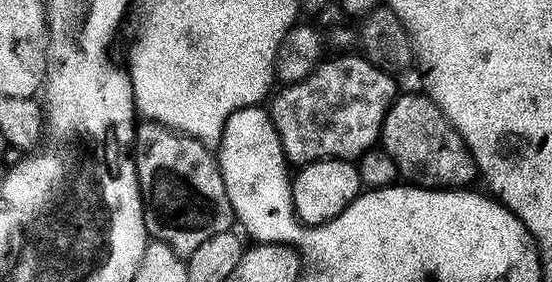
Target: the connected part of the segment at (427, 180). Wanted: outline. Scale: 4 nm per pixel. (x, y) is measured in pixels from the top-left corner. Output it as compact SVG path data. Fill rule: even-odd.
M419 92L419 94L400 93L396 97L386 120L383 121L381 149L390 156L400 175L412 186L423 186L427 190L467 188L472 185L471 181L477 178L475 157L467 151L463 138L449 124L449 120L441 112L441 108L437 108L437 104L423 92Z

